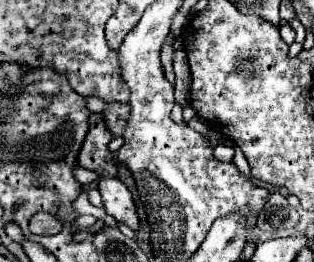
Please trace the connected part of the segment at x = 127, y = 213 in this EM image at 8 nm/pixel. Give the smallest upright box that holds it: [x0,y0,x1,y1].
[97,177,139,231]

